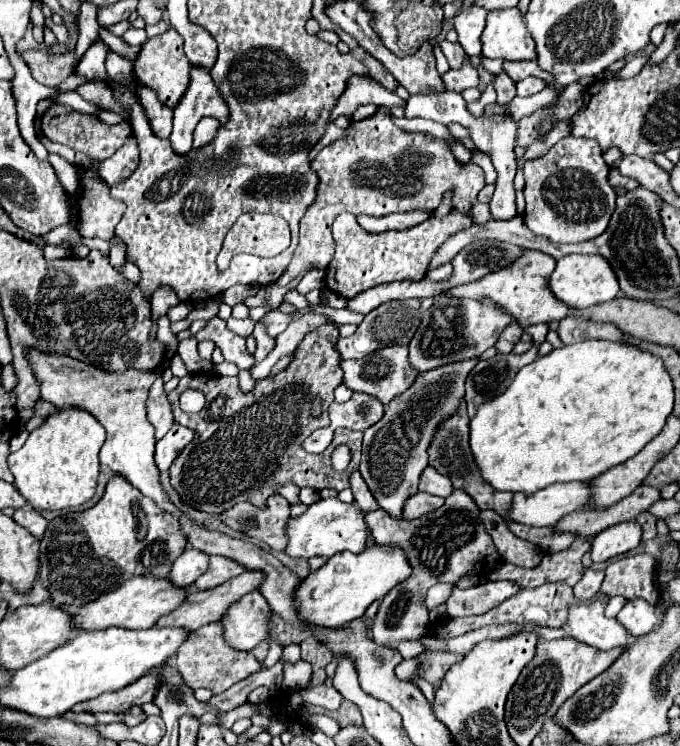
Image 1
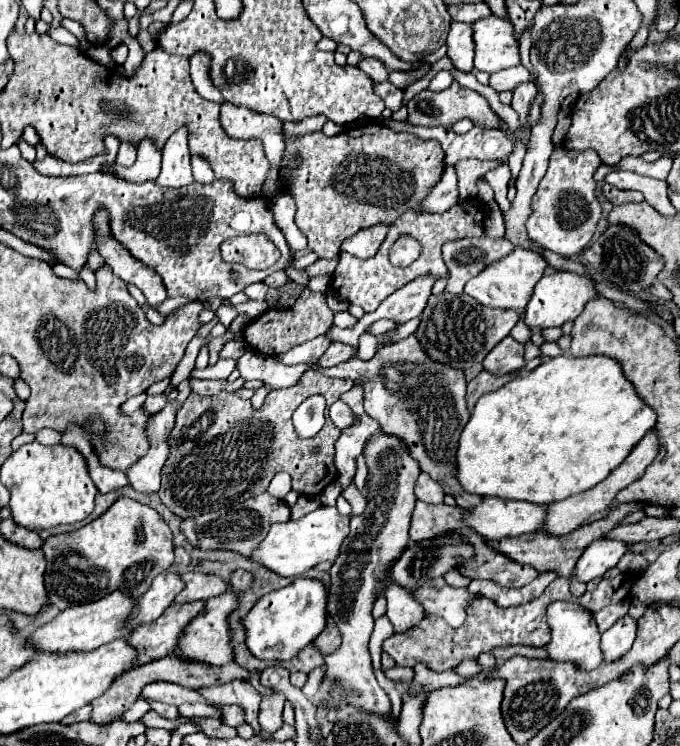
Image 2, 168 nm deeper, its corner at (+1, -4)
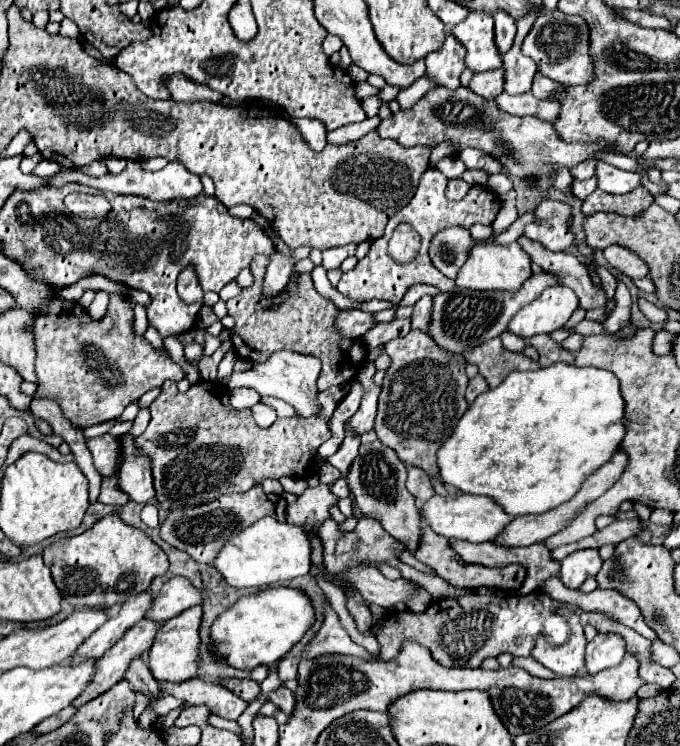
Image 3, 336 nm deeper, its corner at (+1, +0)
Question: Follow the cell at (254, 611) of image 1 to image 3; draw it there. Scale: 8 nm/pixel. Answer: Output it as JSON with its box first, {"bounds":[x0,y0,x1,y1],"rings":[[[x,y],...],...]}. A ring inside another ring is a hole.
{"bounds":[148,606,202,682],"rings":[[[194,606],[182,612],[180,616],[164,622],[160,632],[156,632],[156,640],[148,650],[148,668],[158,682],[182,682],[194,676],[196,660],[198,660],[198,628],[200,628],[202,608]]]}

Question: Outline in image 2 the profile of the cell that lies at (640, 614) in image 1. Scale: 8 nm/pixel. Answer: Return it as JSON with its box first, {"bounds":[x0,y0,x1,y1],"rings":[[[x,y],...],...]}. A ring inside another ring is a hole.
{"bounds":[602,614,638,662],"rings":[[[630,614],[622,616],[612,628],[608,628],[602,634],[604,662],[612,662],[612,660],[624,656],[636,640],[636,630],[638,630],[638,620],[632,618]]]}

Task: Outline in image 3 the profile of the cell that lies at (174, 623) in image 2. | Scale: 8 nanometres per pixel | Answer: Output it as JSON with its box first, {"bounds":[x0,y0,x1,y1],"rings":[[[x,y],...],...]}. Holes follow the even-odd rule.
{"bounds":[72,620,160,708],"rings":[[[140,620],[138,624],[134,624],[104,656],[100,656],[100,664],[96,666],[96,676],[92,676],[88,688],[84,688],[84,692],[72,702],[72,706],[80,708],[82,704],[94,700],[96,696],[104,694],[108,688],[118,684],[128,664],[136,656],[148,654],[148,648],[152,646],[152,640],[158,632],[158,626],[160,624],[152,620]]]}

